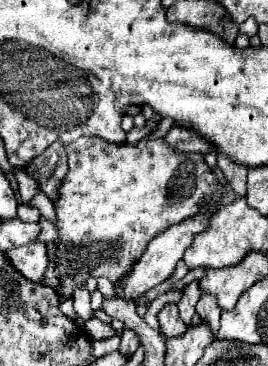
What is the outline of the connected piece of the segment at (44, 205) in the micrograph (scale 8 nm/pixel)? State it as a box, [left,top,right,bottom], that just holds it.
[30,192,56,222]

